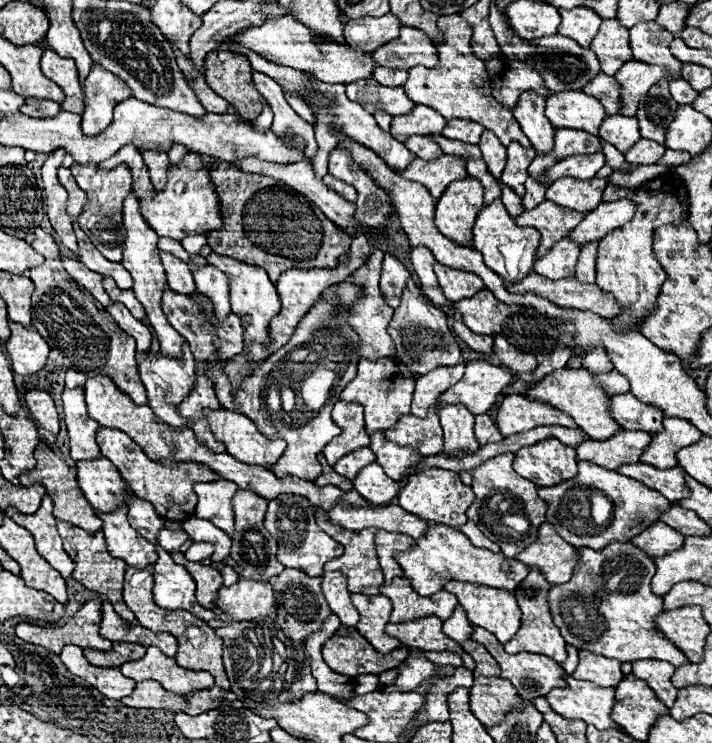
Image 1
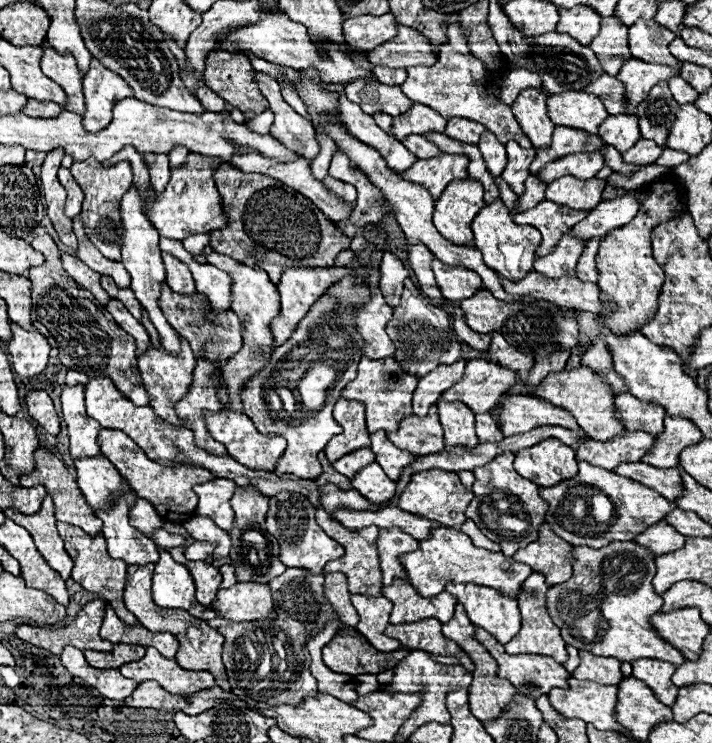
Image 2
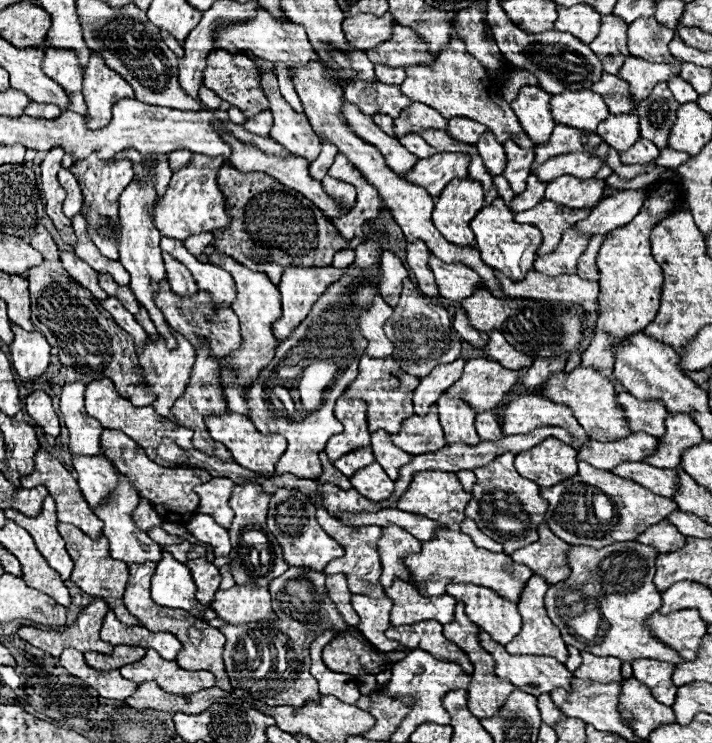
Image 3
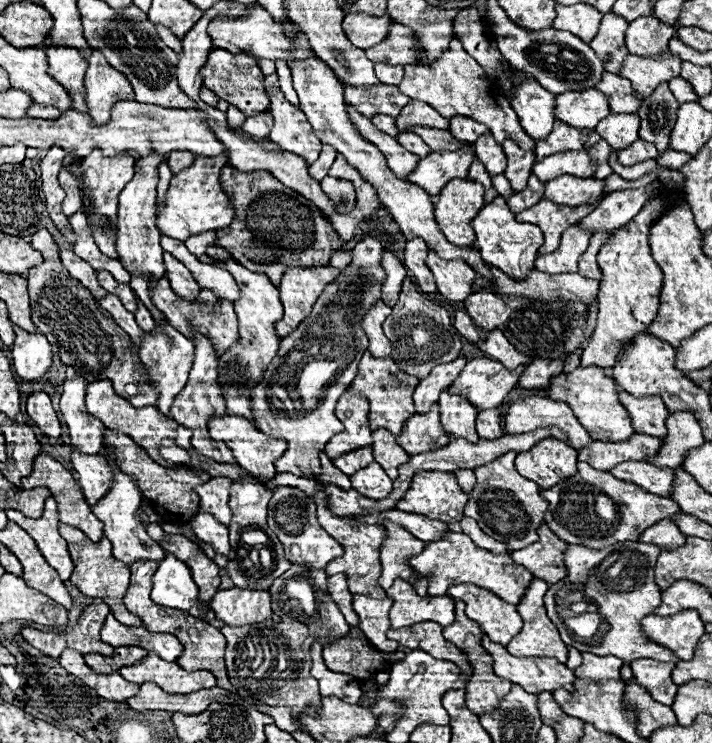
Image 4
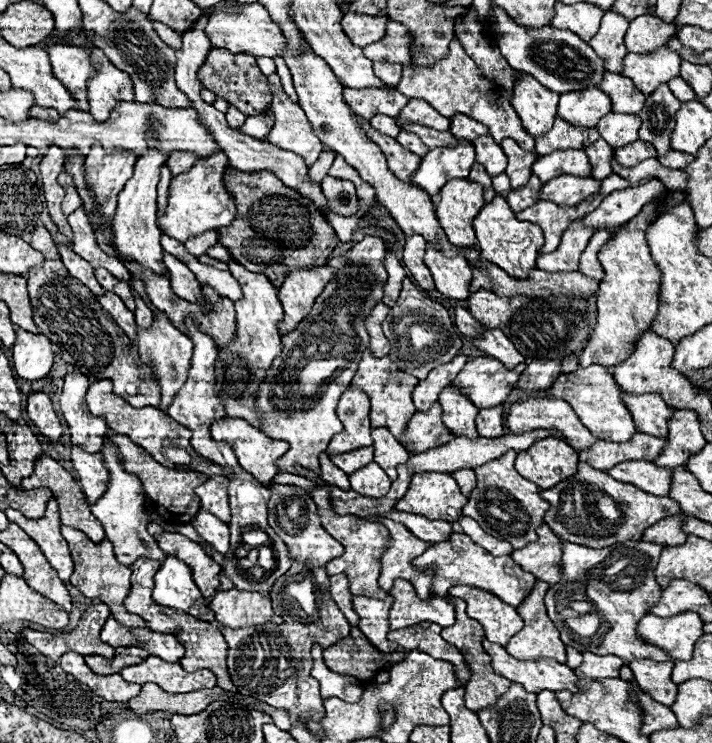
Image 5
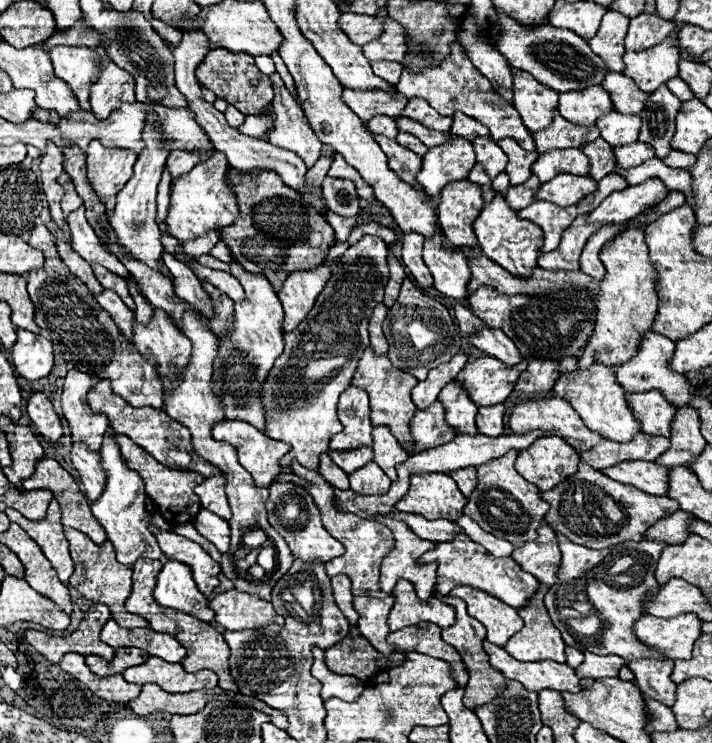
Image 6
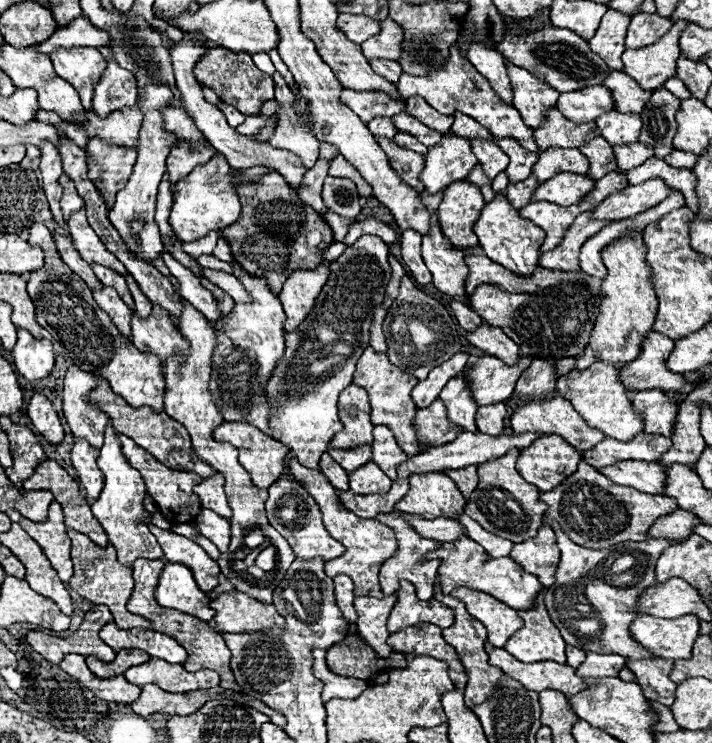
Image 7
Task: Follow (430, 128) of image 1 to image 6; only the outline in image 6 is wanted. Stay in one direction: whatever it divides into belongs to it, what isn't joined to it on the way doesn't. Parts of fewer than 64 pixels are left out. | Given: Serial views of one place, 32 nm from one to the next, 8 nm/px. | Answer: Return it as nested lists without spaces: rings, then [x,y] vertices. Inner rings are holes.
[[[410,98],[406,108],[402,110],[402,116],[418,120],[420,124],[424,124],[432,130],[438,130],[438,132],[448,132],[452,126],[452,118],[438,114],[430,104],[422,102],[422,98]]]

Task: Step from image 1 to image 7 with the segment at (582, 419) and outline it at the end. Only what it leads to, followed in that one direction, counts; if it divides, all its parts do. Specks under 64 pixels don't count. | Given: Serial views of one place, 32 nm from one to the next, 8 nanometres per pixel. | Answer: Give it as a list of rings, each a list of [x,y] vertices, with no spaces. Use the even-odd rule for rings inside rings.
[[[594,362],[586,370],[572,370],[572,372],[558,378],[556,392],[558,392],[558,396],[570,400],[572,406],[580,412],[580,416],[592,428],[602,430],[610,438],[616,438],[620,442],[628,442],[630,438],[634,438],[636,434],[642,432],[642,416],[634,410],[634,406],[628,398],[630,390],[626,390],[622,386],[620,370],[616,364]]]

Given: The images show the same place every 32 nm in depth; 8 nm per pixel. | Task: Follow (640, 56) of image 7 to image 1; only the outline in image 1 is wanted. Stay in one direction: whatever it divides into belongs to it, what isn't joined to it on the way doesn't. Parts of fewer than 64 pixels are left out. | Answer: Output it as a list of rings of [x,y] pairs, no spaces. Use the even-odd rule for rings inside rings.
[[[630,60],[622,64],[618,74],[614,76],[622,82],[622,112],[624,116],[634,116],[638,110],[638,102],[648,94],[654,82],[668,78],[668,70],[662,66],[650,66],[638,60]]]

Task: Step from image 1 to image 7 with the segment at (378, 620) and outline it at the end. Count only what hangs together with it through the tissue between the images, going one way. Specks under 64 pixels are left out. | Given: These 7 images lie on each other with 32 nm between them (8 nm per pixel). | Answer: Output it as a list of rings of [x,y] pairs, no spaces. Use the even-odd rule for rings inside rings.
[[[358,596],[354,598],[354,608],[358,612],[358,636],[362,642],[372,646],[372,650],[386,658],[392,654],[392,648],[386,644],[390,632],[386,630],[386,620],[390,616],[392,606],[396,604],[396,596],[386,598],[372,598],[372,596]]]

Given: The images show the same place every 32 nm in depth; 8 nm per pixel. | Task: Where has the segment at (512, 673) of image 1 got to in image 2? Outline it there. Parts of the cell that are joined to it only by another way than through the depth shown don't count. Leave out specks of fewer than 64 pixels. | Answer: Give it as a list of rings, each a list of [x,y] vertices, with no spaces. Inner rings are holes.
[[[478,628],[478,632],[476,632],[476,640],[496,658],[498,676],[510,680],[518,688],[518,692],[538,698],[542,694],[548,694],[552,688],[566,688],[568,686],[568,678],[572,674],[562,664],[554,662],[554,658],[538,658],[538,654],[518,654],[518,656],[506,654],[504,646],[500,642],[494,642],[494,638],[490,634],[486,634],[486,630],[482,630],[482,628]]]

